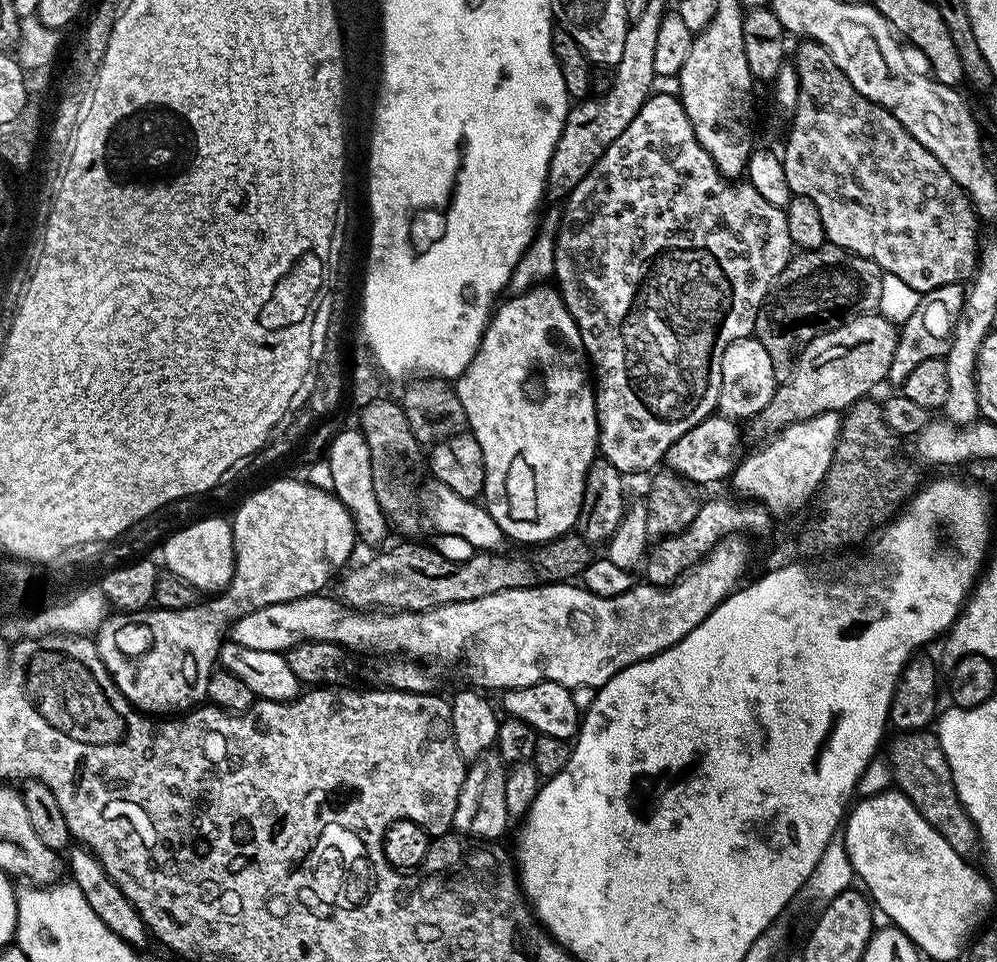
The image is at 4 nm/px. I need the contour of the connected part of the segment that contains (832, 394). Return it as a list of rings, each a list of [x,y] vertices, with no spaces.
[[[874,311],[855,316],[811,340],[796,357],[792,377],[777,387],[774,398],[766,402],[757,416],[751,417],[753,434],[767,437],[788,424],[809,420],[823,412],[843,413],[856,401],[865,399],[880,383],[888,380],[897,335],[897,325]]]

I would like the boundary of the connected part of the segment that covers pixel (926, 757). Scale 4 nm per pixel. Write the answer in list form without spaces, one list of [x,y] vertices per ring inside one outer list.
[[[935,731],[901,732],[893,735],[892,745],[888,748],[888,756],[892,759],[892,768],[896,771],[895,787],[904,793],[910,802],[954,846],[959,856],[972,858],[981,851],[980,831],[974,826],[970,814],[962,806],[956,793],[956,787],[950,774],[950,762],[946,762],[946,754],[942,750],[940,740]]]

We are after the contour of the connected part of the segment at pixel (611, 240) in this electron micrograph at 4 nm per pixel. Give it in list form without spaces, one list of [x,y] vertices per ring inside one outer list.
[[[655,93],[648,97],[642,110],[638,110],[634,122],[630,122],[630,126],[626,126],[626,130],[622,130],[622,134],[614,138],[602,158],[594,162],[590,174],[586,174],[586,178],[582,178],[582,182],[578,182],[578,186],[574,186],[574,190],[563,201],[561,224],[555,243],[554,284],[564,299],[566,310],[570,310],[582,334],[584,351],[594,369],[596,421],[600,427],[599,455],[609,460],[622,473],[651,473],[657,467],[655,464],[667,457],[675,440],[682,438],[686,430],[698,426],[707,416],[717,411],[716,403],[722,386],[722,354],[726,346],[730,346],[730,342],[755,333],[760,304],[768,295],[771,284],[776,281],[777,274],[794,255],[784,208],[766,202],[749,182],[733,182],[729,177],[723,176],[714,158],[710,158],[710,154],[706,154],[706,150],[698,142],[690,126],[690,118],[679,99],[670,93]]]

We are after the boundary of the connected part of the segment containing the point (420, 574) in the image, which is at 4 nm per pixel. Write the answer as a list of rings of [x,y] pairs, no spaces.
[[[396,544],[389,552],[378,553],[357,568],[349,567],[339,577],[338,596],[347,607],[357,610],[425,612],[454,602],[486,598],[486,594],[498,594],[502,590],[533,587],[531,570],[512,556],[495,552],[468,555],[472,556],[451,560],[424,544]]]

